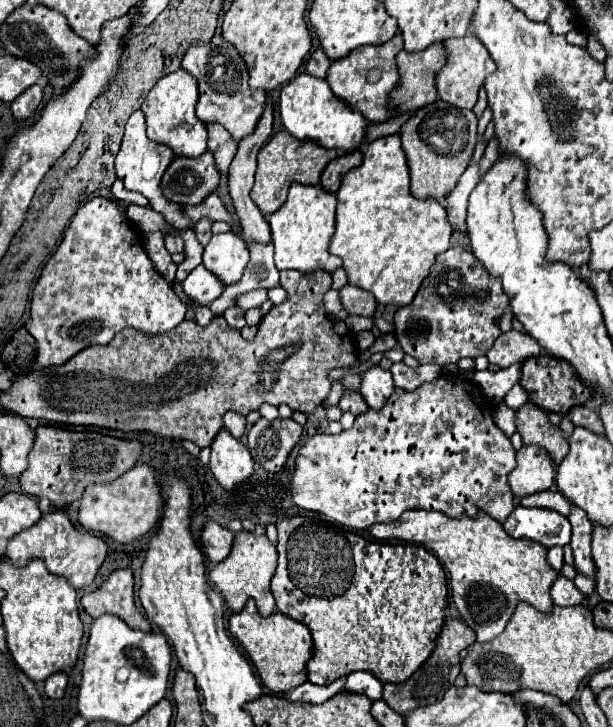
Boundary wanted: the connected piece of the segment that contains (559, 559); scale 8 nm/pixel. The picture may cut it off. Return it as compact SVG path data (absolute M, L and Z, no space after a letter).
M555 546L555 548L549 548L547 550L547 562L549 562L549 566L553 568L553 570L561 570L561 566L563 566L563 548L561 546Z

